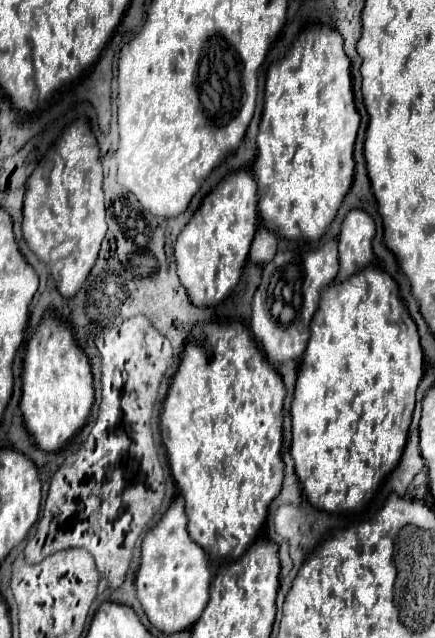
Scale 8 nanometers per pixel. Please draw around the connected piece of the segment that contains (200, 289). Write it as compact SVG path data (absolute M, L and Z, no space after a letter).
M249 170L231 172L205 196L175 242L177 274L195 306L215 306L231 294L247 262L257 224L257 184Z

